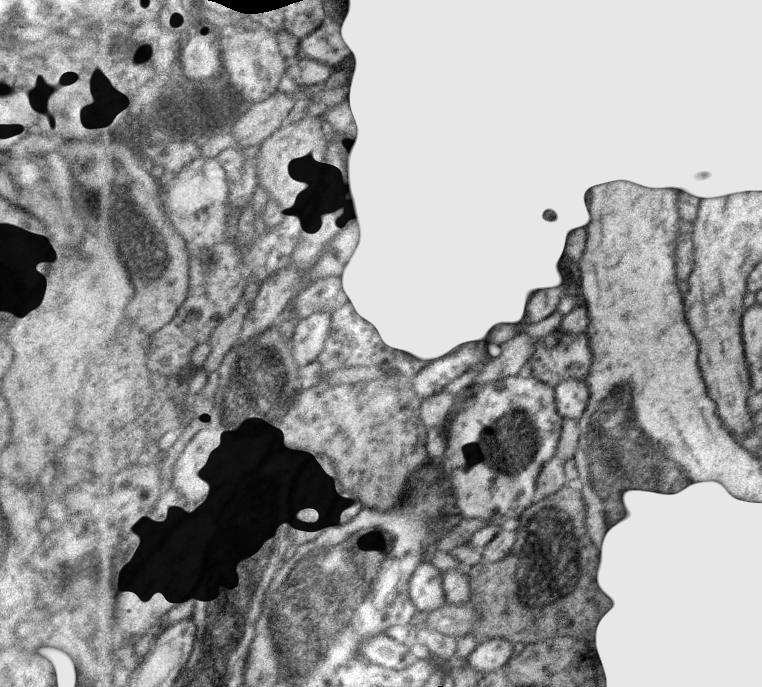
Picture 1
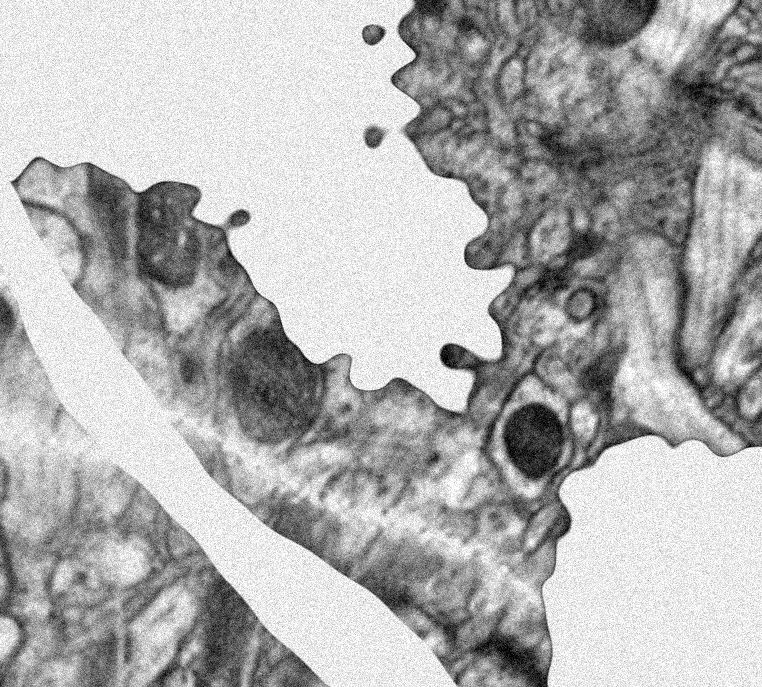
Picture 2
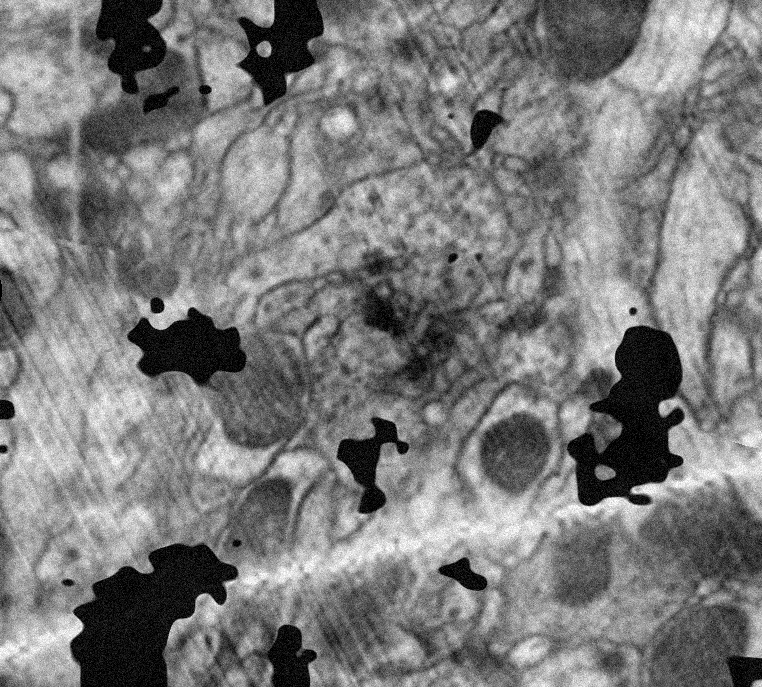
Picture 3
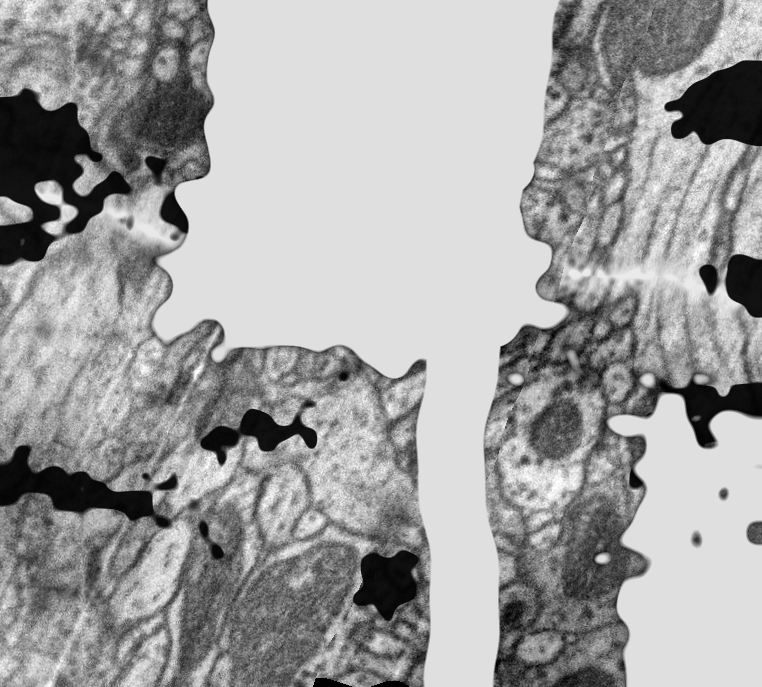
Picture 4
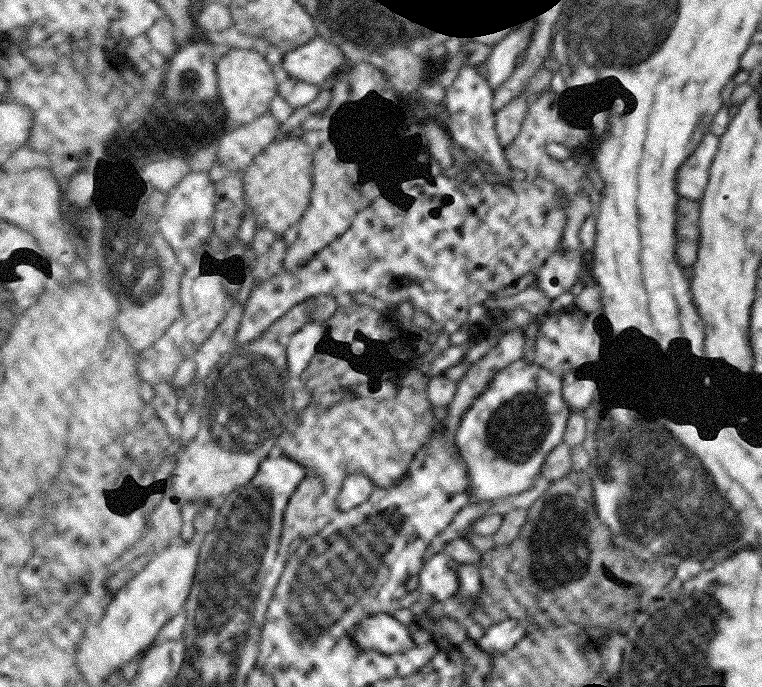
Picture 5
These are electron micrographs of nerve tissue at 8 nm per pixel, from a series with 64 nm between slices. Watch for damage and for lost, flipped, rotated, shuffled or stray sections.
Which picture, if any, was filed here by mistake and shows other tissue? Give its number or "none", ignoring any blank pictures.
none

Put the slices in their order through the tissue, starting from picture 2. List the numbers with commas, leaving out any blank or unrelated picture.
2, 3, 5, 1, 4

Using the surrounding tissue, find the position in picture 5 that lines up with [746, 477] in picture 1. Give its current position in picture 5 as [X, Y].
[755, 462]

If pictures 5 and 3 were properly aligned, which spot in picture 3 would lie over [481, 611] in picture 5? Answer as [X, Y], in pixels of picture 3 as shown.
[501, 628]

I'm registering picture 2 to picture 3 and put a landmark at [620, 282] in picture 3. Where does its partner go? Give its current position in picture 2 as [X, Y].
[654, 238]

